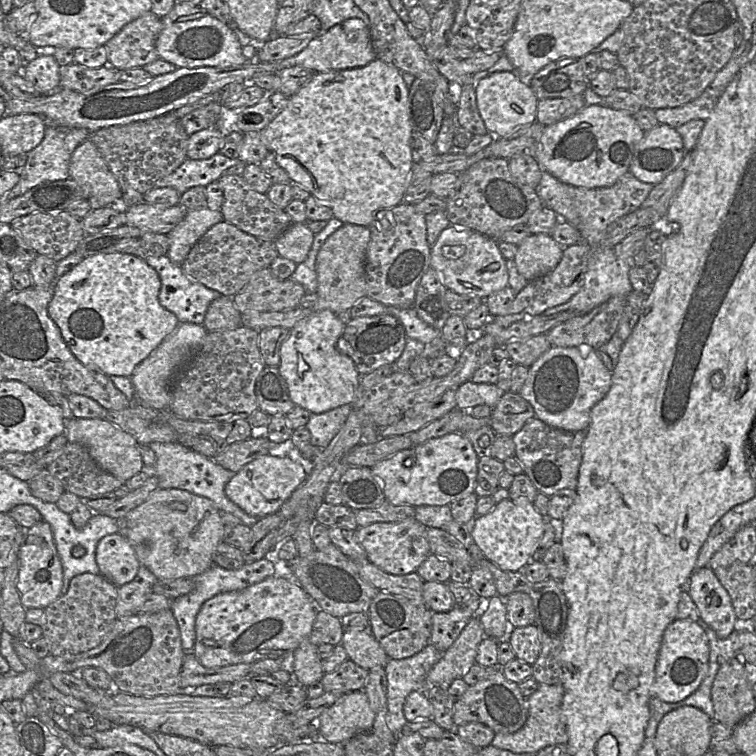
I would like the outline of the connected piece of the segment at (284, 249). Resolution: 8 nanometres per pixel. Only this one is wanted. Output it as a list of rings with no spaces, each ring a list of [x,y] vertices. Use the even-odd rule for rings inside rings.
[[[292,223],[274,240],[278,256],[292,260],[296,264],[305,261],[314,236],[307,223]]]

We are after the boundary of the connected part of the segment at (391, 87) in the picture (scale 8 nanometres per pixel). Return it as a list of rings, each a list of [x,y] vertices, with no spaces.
[[[375,58],[363,67],[315,73],[305,86],[289,97],[286,107],[260,131],[260,136],[267,149],[274,152],[277,163],[286,170],[292,184],[301,186],[321,203],[331,208],[333,217],[343,223],[369,227],[380,210],[392,208],[404,201],[414,167],[412,159],[413,132],[409,107],[409,87],[403,79],[402,72],[395,66]]]

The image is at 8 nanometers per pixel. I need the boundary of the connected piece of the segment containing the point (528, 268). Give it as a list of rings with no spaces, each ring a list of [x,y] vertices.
[[[530,235],[518,245],[514,262],[518,272],[530,282],[554,270],[564,248],[550,235]]]

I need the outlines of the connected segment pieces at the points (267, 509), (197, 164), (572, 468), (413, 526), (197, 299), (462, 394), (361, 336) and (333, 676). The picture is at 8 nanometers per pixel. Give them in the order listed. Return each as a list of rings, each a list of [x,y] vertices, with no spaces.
[[[265,454],[235,472],[224,491],[226,496],[247,514],[261,518],[277,512],[306,477],[303,465],[294,462],[290,457]]]
[[[218,152],[208,159],[193,160],[187,158],[174,172],[158,180],[155,188],[171,187],[176,189],[180,194],[195,186],[207,187],[210,183],[217,181],[223,176],[223,173],[240,163],[239,159],[228,158],[222,153]]]
[[[533,417],[512,436],[512,439],[515,444],[515,457],[522,464],[524,474],[539,492],[550,497],[561,489],[576,490],[585,437],[586,430],[566,431]]]
[[[413,517],[398,522],[374,522],[358,527],[354,533],[372,564],[393,575],[403,575],[416,571],[431,554],[426,531],[427,526]]]
[[[167,255],[149,257],[146,262],[159,274],[160,304],[174,313],[180,323],[202,324],[209,304],[222,295],[190,279],[181,265],[172,262]]]
[[[466,381],[456,390],[456,407],[462,410],[472,409],[478,405],[487,405],[493,409],[504,393],[506,392],[496,384]]]
[[[384,314],[351,319],[344,328],[336,344],[345,344],[343,354],[355,363],[358,373],[363,376],[381,366],[394,364],[402,355],[406,345],[406,333],[403,325],[394,316]]]
[[[347,658],[332,672],[325,673],[321,683],[325,692],[348,693],[363,690],[369,670]]]

